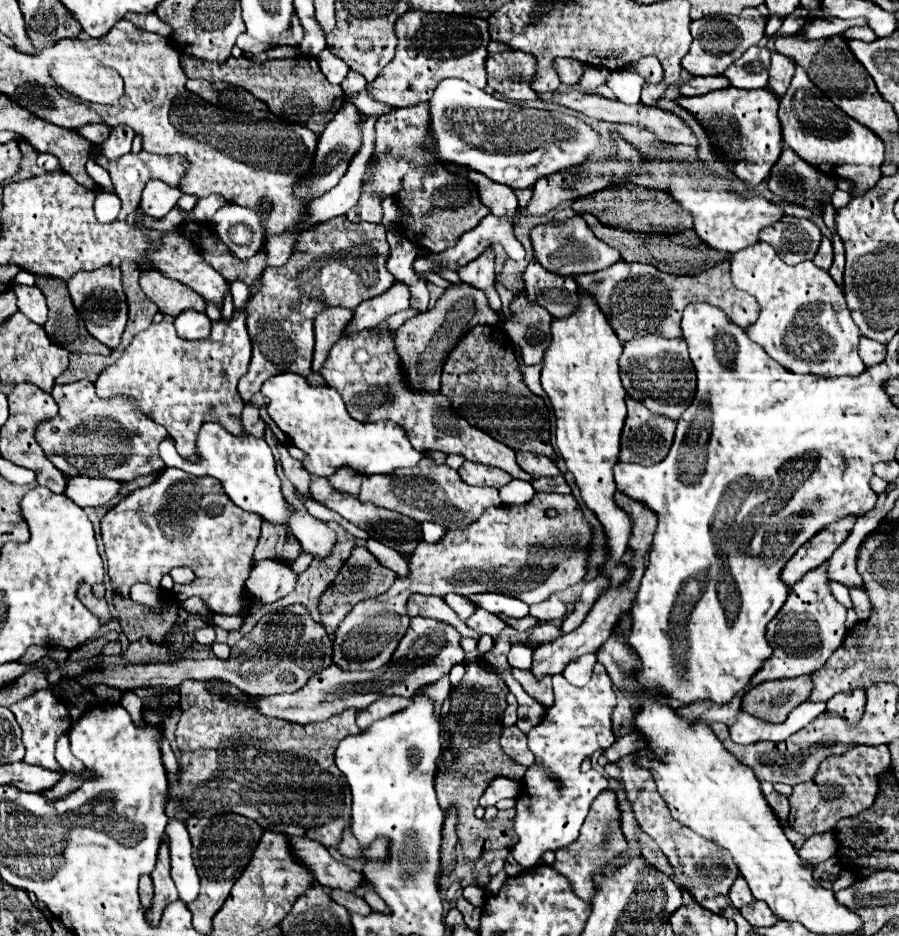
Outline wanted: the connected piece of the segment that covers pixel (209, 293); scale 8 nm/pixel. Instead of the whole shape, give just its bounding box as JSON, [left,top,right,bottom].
[150,235,230,307]

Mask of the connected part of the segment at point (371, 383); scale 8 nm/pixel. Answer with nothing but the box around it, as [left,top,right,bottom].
[320,331,570,493]

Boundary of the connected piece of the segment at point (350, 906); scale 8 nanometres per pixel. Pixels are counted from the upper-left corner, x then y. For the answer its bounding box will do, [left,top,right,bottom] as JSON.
[330,891,370,915]

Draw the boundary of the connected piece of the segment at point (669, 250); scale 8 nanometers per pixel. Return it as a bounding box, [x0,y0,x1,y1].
[582,215,730,275]

